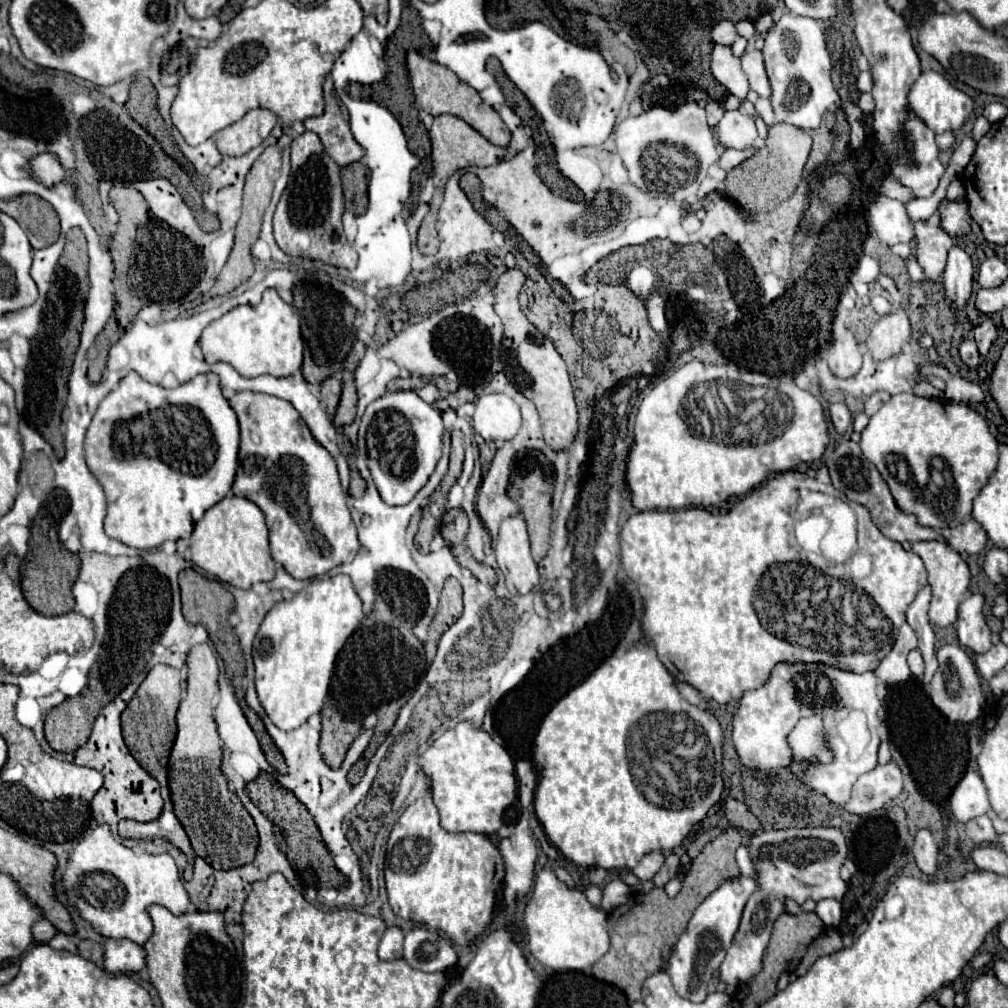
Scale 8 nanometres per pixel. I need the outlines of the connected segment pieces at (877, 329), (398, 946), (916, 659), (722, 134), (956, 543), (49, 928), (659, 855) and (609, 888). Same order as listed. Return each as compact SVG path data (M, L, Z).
M897 310L889 316L883 316L873 326L867 338L867 350L871 352L875 362L881 362L899 354L909 338L911 338L911 326L907 314L903 310Z
M391 926L385 930L381 944L379 944L379 960L397 960L403 958L403 930Z
M911 650L911 654L909 654L909 668L911 668L911 674L913 674L917 680L923 676L925 664L923 664L923 658L921 658L919 650Z
M727 110L717 124L719 142L727 148L743 150L757 142L755 120L741 110Z
M965 518L965 522L955 528L941 530L941 536L945 538L945 542L951 550L955 550L963 556L975 556L975 554L983 552L989 544L985 530L973 518Z
M41 918L41 920L33 926L33 936L35 936L37 942L49 942L55 934L57 934L57 928L55 928L47 918Z
M649 852L649 854L645 854L645 856L641 858L641 862L639 862L631 872L633 872L641 882L653 880L653 876L657 874L657 870L663 866L663 860L665 860L663 852Z
M621 879L609 882L602 891L602 908L610 912L617 906L625 904L631 893L630 887Z

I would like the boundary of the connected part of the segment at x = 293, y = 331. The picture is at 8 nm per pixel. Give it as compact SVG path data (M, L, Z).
M265 290L259 304L235 306L221 318L213 320L201 334L201 350L209 364L227 362L241 376L255 378L261 374L271 376L291 376L301 368L303 360L303 340L299 330L299 316L295 308L281 300L277 290Z

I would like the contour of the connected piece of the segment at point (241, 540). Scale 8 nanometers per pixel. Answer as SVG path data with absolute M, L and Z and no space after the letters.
M225 496L195 524L193 534L187 540L177 540L177 552L211 576L227 582L235 588L251 588L255 582L267 582L275 576L275 562L269 552L269 532L265 516L247 498Z

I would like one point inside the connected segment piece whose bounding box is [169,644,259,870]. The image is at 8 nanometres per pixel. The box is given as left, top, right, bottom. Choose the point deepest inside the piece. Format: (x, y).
(221, 831)

